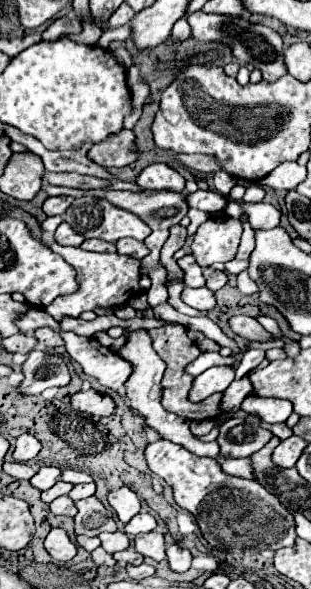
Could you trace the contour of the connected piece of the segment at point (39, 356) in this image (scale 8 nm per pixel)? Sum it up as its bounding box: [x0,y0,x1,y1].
[18,349,70,395]

